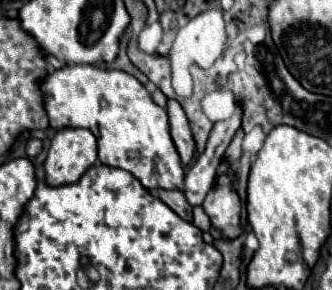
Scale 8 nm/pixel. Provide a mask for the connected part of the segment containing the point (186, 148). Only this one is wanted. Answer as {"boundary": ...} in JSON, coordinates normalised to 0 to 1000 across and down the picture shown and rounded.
{"boundary":[[[506,341],[500,348],[500,390],[506,390],[506,431],[512,431],[512,466],[518,486],[548,541],[548,562],[572,562],[578,534],[584,534],[584,479],[578,479],[578,452],[572,452],[572,424],[560,410],[554,376],[542,369],[542,355],[530,341]]]}

